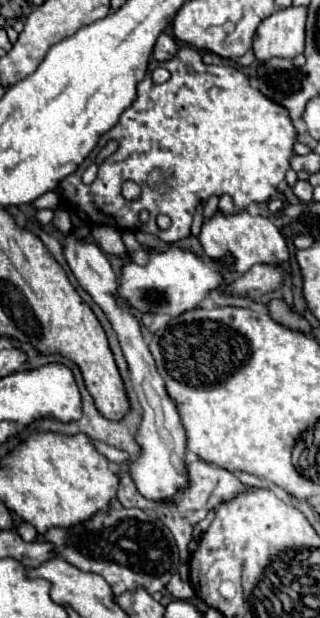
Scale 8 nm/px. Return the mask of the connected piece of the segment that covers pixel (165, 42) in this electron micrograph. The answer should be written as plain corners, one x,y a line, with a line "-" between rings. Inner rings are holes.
161,33
159,39
157,39
157,43
155,43
155,47
153,47
153,57
157,61
167,61
167,59
171,59
177,53
177,49
179,49
177,41
171,39
169,35

